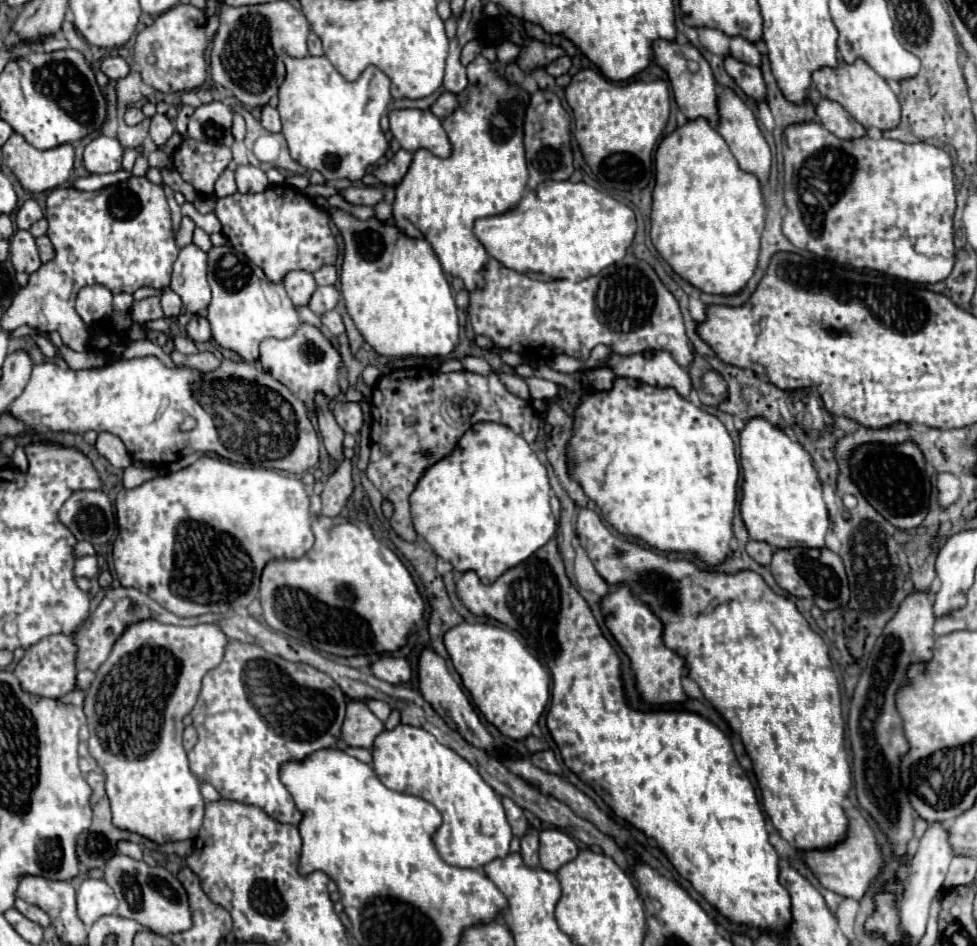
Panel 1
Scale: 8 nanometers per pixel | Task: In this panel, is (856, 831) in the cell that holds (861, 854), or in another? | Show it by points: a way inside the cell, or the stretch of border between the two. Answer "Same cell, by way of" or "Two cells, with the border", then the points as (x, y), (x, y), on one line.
Same cell, by way of (859, 843)

